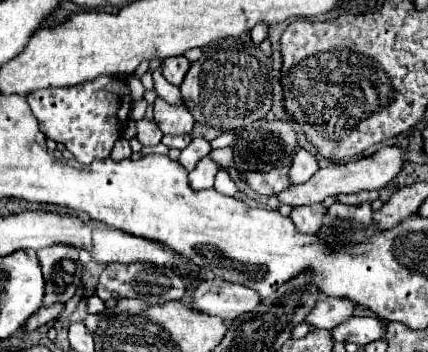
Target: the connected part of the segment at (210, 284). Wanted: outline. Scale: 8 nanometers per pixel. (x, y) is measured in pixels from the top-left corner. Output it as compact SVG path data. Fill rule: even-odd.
M203 279L199 287L193 291L191 307L207 315L217 315L223 321L233 321L239 315L253 311L259 301L261 297L245 285L225 283L225 281L219 281L215 285L215 281ZM215 287L221 287L221 289L215 289Z

